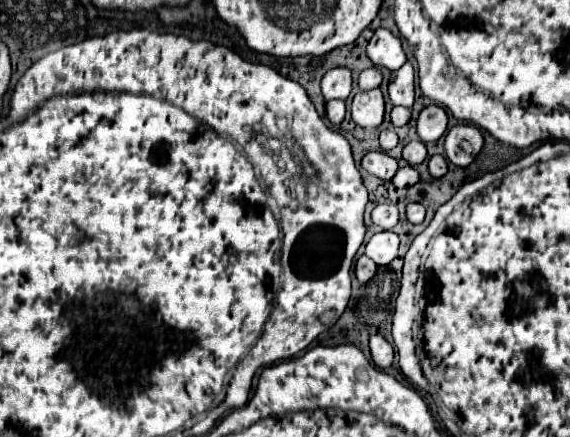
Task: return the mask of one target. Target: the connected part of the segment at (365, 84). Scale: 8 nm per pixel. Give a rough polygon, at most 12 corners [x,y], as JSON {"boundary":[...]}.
{"boundary":[[368,68],[358,76],[360,90],[378,88],[382,74],[378,68]]}

